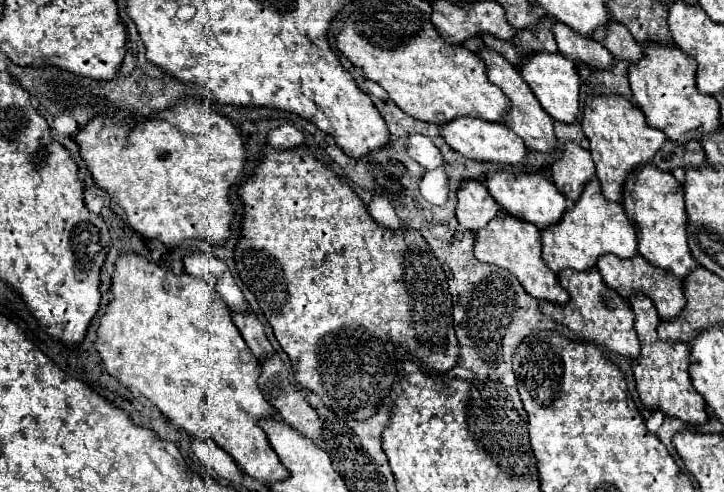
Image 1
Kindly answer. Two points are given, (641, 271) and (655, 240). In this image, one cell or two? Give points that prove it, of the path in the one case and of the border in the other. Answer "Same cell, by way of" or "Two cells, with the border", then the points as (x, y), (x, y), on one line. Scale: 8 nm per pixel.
Two cells, with the border (638, 253), (651, 264), (664, 268), (677, 278), (682, 279)

